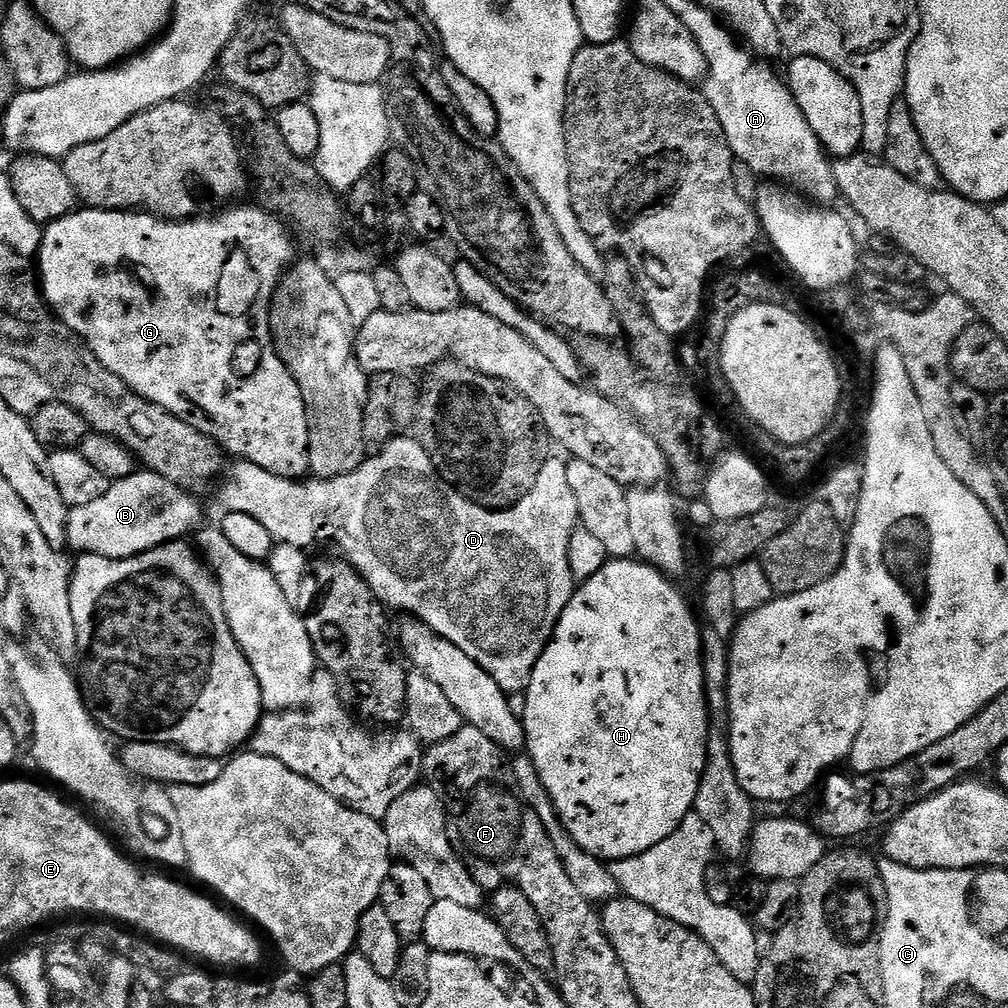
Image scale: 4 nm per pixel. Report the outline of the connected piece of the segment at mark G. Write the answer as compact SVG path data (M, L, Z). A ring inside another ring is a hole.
M228 206L225 212L220 212L217 216L197 215L195 218L182 220L161 220L158 224L152 224L151 220L144 220L144 228L136 228L136 232L152 232L152 236L124 236L124 228L120 228L120 260L132 260L132 268L128 268L128 272L132 272L132 280L120 280L120 284L128 284L128 288L124 288L124 292L120 292L120 296L124 296L124 300L120 300L120 308L108 308L108 316L112 316L112 320L100 320L100 324L96 324L96 320L92 320L92 324L84 324L84 328L88 328L88 332L92 332L92 336L88 336L85 344L98 358L98 362L102 362L102 366L106 366L106 370L110 370L110 374L118 374L118 378L122 378L122 382L126 382L126 386L130 386L130 390L134 390L142 398L146 398L152 404L162 406L162 410L166 410L170 414L174 414L178 418L182 418L182 422L186 422L190 426L194 426L200 432L205 432L211 440L216 441L229 457L239 458L241 460L249 460L254 466L262 466L262 470L266 470L275 476L281 476L287 480L300 480L309 475L308 466L308 419L306 418L306 406L302 402L302 390L298 390L298 382L290 374L290 370L282 362L282 358L276 353L276 341L272 339L272 327L270 326L270 310L272 309L272 296L276 293L276 288L280 284L280 277L288 271L290 265L297 259L298 253L292 245L292 240L288 237L285 221L281 217L271 213L263 206L257 208L232 208L236 206Z

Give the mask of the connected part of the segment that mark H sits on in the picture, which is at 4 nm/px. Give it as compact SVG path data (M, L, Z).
M639 558L609 559L602 570L583 581L570 598L552 640L534 666L532 680L522 696L526 755L534 762L538 778L542 778L542 786L546 786L546 794L550 794L556 813L560 815L562 826L570 838L574 838L582 850L605 862L637 856L650 850L650 846L658 846L658 842L670 838L670 834L674 834L689 812L693 811L703 768L706 766L709 717L703 680L702 624L700 626L696 621L687 598L672 584L675 583L664 573Z

